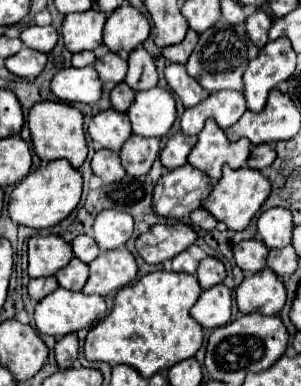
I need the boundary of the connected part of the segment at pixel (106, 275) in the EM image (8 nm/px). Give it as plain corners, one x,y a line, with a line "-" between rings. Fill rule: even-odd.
125,247
115,251
101,251
101,255
89,263
89,279
83,287
85,295
107,295
113,289
129,285
137,275
137,263
131,251

